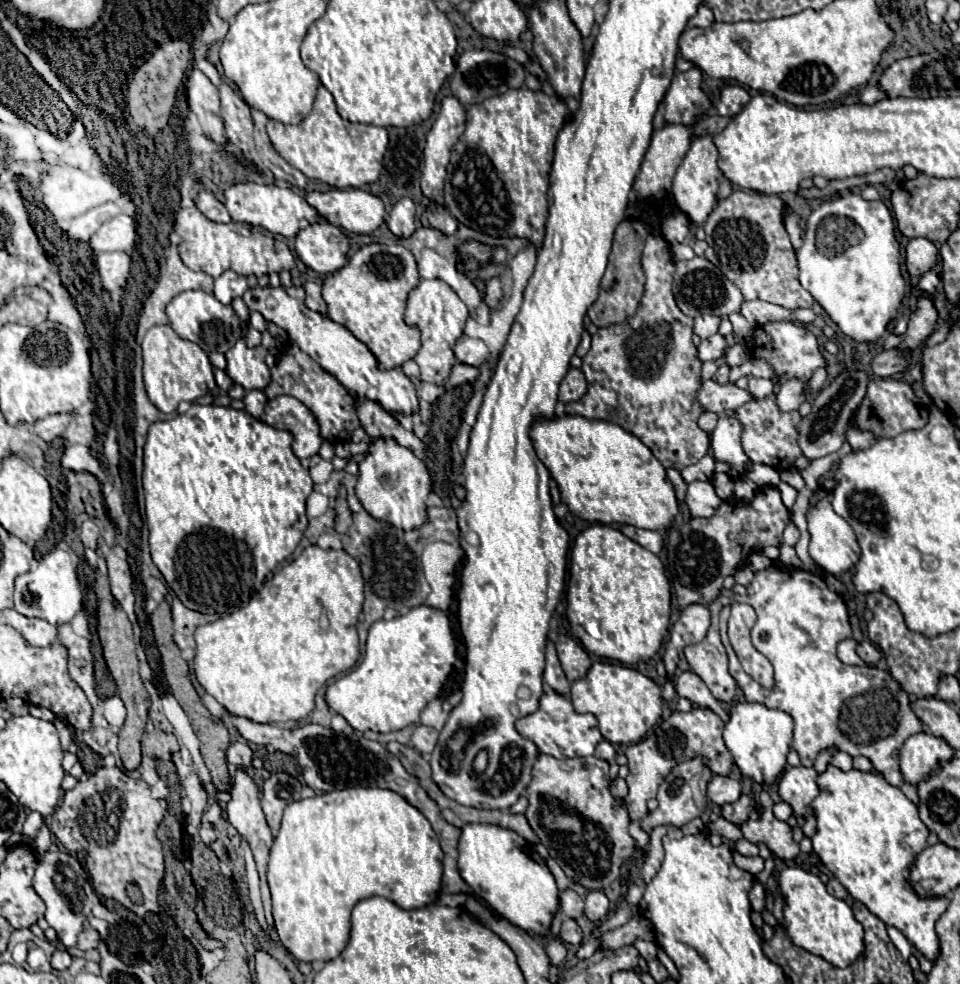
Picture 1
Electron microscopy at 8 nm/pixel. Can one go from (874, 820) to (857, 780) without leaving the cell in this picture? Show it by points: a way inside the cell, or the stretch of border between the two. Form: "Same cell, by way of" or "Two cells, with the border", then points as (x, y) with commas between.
Same cell, by way of (860, 808), (861, 788)

